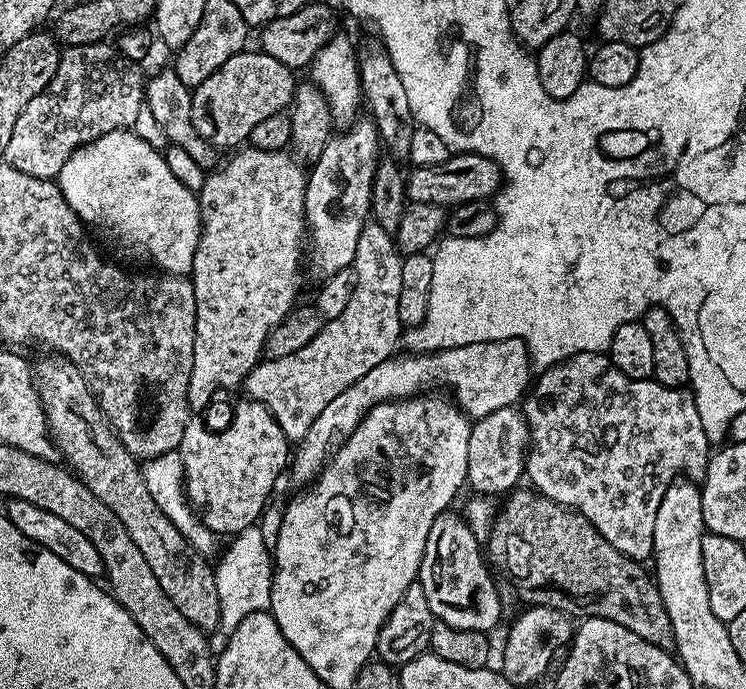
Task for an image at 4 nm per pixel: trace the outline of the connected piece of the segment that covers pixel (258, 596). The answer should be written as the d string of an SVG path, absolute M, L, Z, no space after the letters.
M259 525L243 528L235 536L219 564L215 565L215 589L218 591L219 629L223 633L235 630L242 619L252 613L265 612L272 604L274 556Z

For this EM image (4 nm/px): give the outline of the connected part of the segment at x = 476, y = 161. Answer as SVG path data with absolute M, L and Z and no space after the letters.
M457 152L449 154L446 162L438 166L413 167L404 181L404 189L411 203L430 202L438 207L451 210L462 202L488 200L495 197L502 187L500 167L490 158L477 152Z

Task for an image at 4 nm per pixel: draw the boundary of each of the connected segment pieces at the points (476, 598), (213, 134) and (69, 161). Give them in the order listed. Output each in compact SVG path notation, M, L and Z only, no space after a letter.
M452 515L440 516L430 526L418 582L426 590L426 602L430 602L430 610L439 623L488 634L500 620L500 592L492 581L494 572L467 519Z
M245 50L234 54L206 82L192 89L192 125L203 140L217 150L236 150L247 141L250 130L262 118L285 111L292 103L298 83L297 73L278 58L270 58L262 50Z
M125 130L123 132L102 134L102 138L93 140L90 144L83 144L78 150L74 150L74 154L70 154L70 158L66 158L66 164L62 166L58 183L60 192L66 198L70 210L74 210L74 214L80 219L81 224L85 226L93 224L94 227L101 228L102 231L109 232L112 236L121 236L128 244L140 243L152 255L153 262L160 267L157 269L163 270L165 273L174 276L191 273L192 263L194 262L194 250L198 248L198 242L200 241L200 201L197 193L191 192L186 186L182 186L182 182L178 182L178 178L174 178L170 166L166 166L163 155L157 149L147 145L146 142L142 142L142 138L138 138L135 131Z

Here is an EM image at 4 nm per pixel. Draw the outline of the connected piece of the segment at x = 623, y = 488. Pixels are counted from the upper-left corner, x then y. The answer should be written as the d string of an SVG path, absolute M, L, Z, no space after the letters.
M583 352L574 354L569 360L563 360L560 364L553 364L551 368L545 368L535 377L530 391L522 400L522 415L529 425L536 424L556 424L556 428L536 428L530 432L530 447L526 452L526 476L531 487L540 495L550 498L554 502L563 504L565 508L572 509L573 512L581 512L585 518L592 523L622 554L626 554L632 560L641 562L647 561L652 554L652 539L654 538L654 518L658 514L658 506L662 506L662 498L666 490L671 486L672 481L683 474L693 482L703 481L708 461L710 459L710 445L706 438L706 430L702 430L702 418L698 418L698 406L694 394L687 387L667 388L656 380L635 380L626 378L622 370L618 370L612 364L611 356L603 352Z

